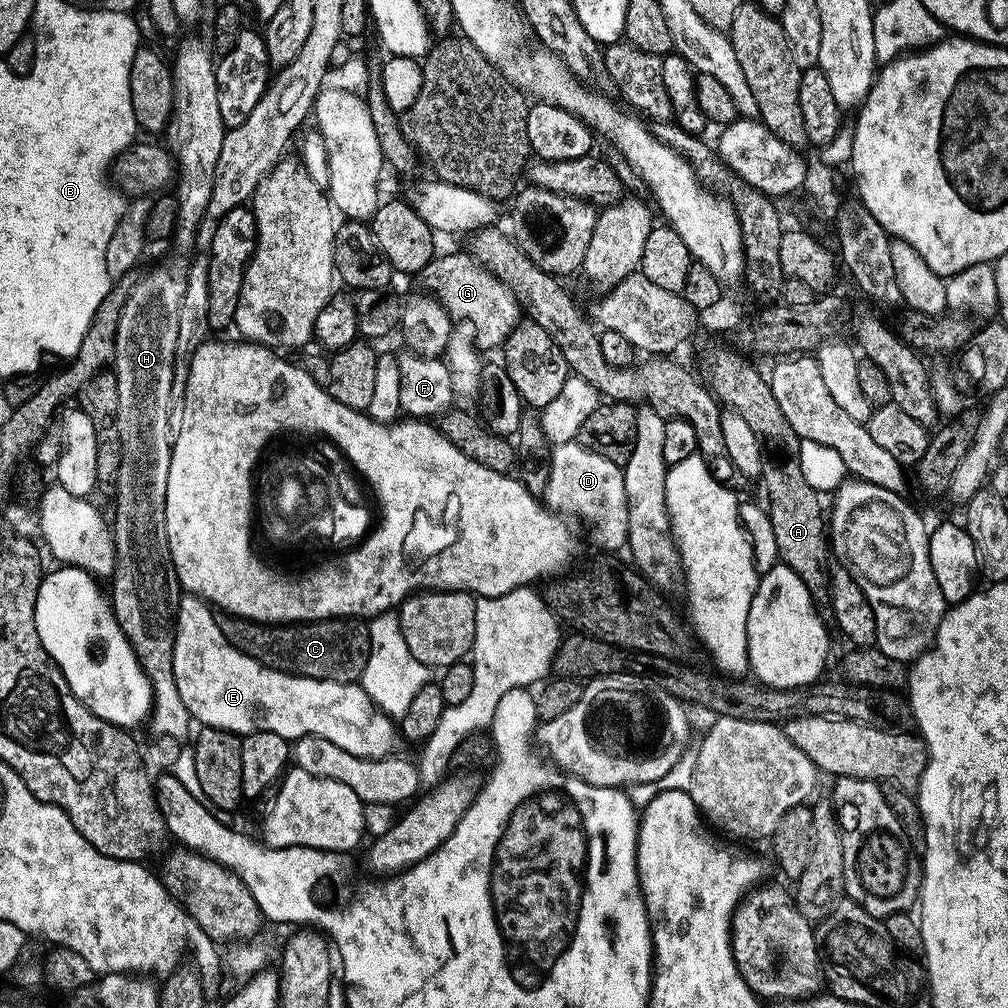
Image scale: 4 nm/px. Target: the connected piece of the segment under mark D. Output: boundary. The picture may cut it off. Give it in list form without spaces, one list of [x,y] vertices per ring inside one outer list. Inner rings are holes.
[[[576,440],[557,444],[551,449],[549,485],[542,497],[545,505],[559,510],[565,517],[577,516],[588,523],[588,532],[600,548],[616,552],[628,543],[628,503],[621,465],[586,450]]]

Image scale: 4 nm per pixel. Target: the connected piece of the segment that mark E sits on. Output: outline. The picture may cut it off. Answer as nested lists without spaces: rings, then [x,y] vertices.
[[[181,595],[172,638],[172,674],[178,686],[178,695],[182,702],[186,702],[189,717],[195,723],[197,720],[197,725],[206,728],[221,728],[235,732],[241,738],[249,736],[251,732],[269,732],[289,742],[298,741],[303,736],[321,736],[334,742],[334,746],[342,746],[342,750],[350,754],[371,760],[389,755],[398,741],[397,725],[373,704],[359,683],[343,684],[291,676],[259,664],[226,642],[226,634],[222,634],[217,613],[199,596]]]

